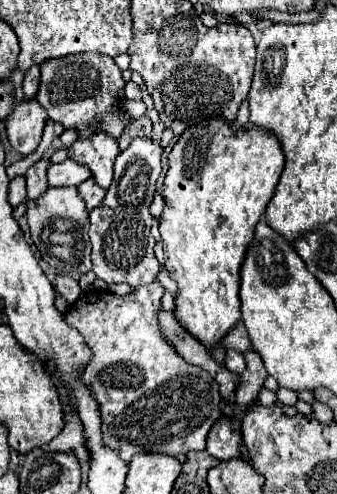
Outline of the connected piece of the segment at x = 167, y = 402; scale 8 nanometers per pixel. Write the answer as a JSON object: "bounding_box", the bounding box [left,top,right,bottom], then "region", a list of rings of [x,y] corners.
{"bounding_box":[64,282,220,464],"region":[[[158,282],[138,286],[130,296],[116,296],[108,290],[92,290],[84,292],[64,314],[64,320],[74,322],[74,328],[92,350],[92,358],[88,360],[80,380],[90,388],[100,406],[102,440],[126,464],[136,454],[178,456],[192,450],[204,450],[206,436],[212,424],[220,418],[218,382],[206,370],[184,362],[160,334],[156,312],[160,310],[162,294],[164,288]]]}

